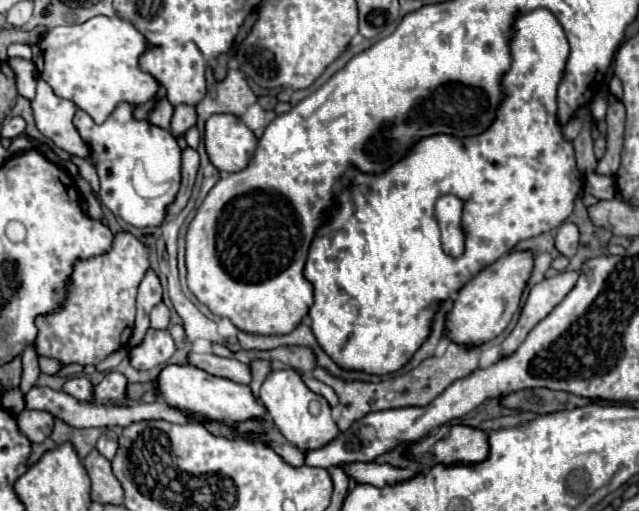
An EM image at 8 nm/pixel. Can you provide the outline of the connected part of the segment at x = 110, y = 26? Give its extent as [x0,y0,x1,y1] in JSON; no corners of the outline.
[36,16,158,124]

